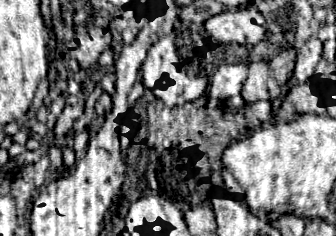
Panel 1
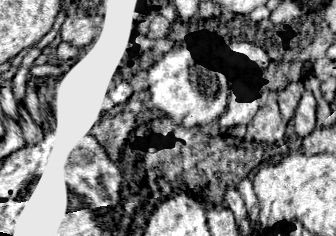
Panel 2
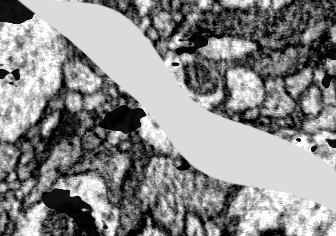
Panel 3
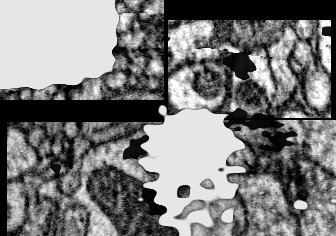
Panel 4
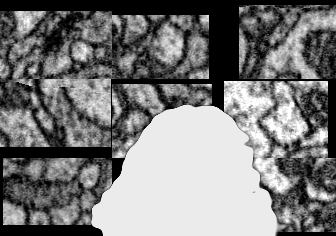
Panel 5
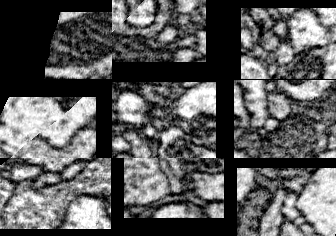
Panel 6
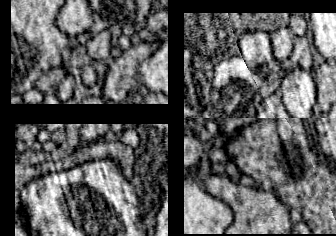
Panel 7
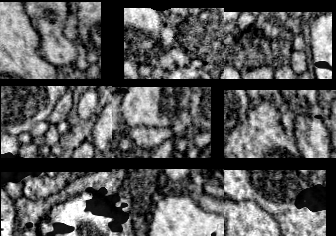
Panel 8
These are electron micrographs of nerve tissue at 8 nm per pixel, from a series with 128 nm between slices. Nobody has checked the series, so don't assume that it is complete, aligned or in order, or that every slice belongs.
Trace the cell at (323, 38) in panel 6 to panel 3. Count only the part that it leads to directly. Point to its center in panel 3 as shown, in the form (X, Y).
(79, 76)

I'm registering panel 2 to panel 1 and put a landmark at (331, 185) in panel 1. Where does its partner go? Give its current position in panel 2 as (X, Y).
(334, 222)

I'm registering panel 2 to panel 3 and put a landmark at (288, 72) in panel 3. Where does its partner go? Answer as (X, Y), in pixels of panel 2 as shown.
(281, 84)

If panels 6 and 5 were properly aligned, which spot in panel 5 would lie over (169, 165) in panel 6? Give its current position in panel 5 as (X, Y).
(120, 67)

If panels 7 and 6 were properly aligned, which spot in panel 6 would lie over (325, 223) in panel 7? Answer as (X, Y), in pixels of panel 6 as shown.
(45, 206)

